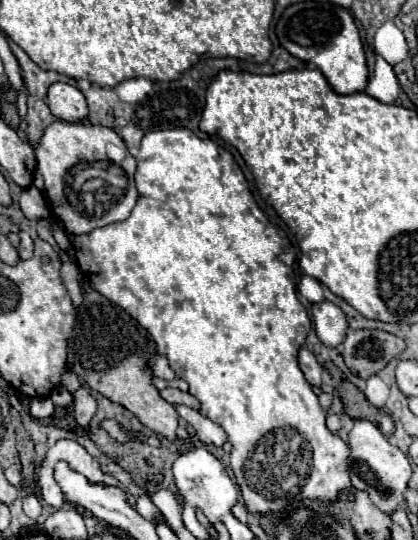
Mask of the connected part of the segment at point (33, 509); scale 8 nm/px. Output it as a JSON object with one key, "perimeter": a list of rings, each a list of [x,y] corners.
{"perimeter":[[[26,496],[22,508],[24,508],[24,514],[28,518],[32,518],[32,520],[36,520],[42,514],[42,504],[40,504],[40,500],[36,496]]]}

